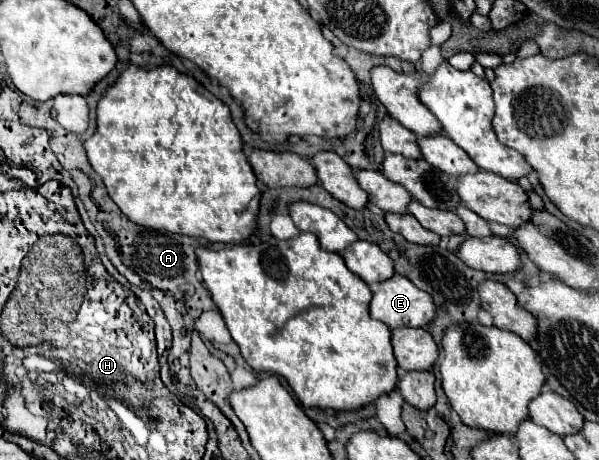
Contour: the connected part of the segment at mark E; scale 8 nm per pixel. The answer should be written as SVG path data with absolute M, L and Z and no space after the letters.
M394 275L392 279L382 281L380 291L374 293L370 315L390 329L424 327L436 317L436 305L432 297L412 285L412 281Z

